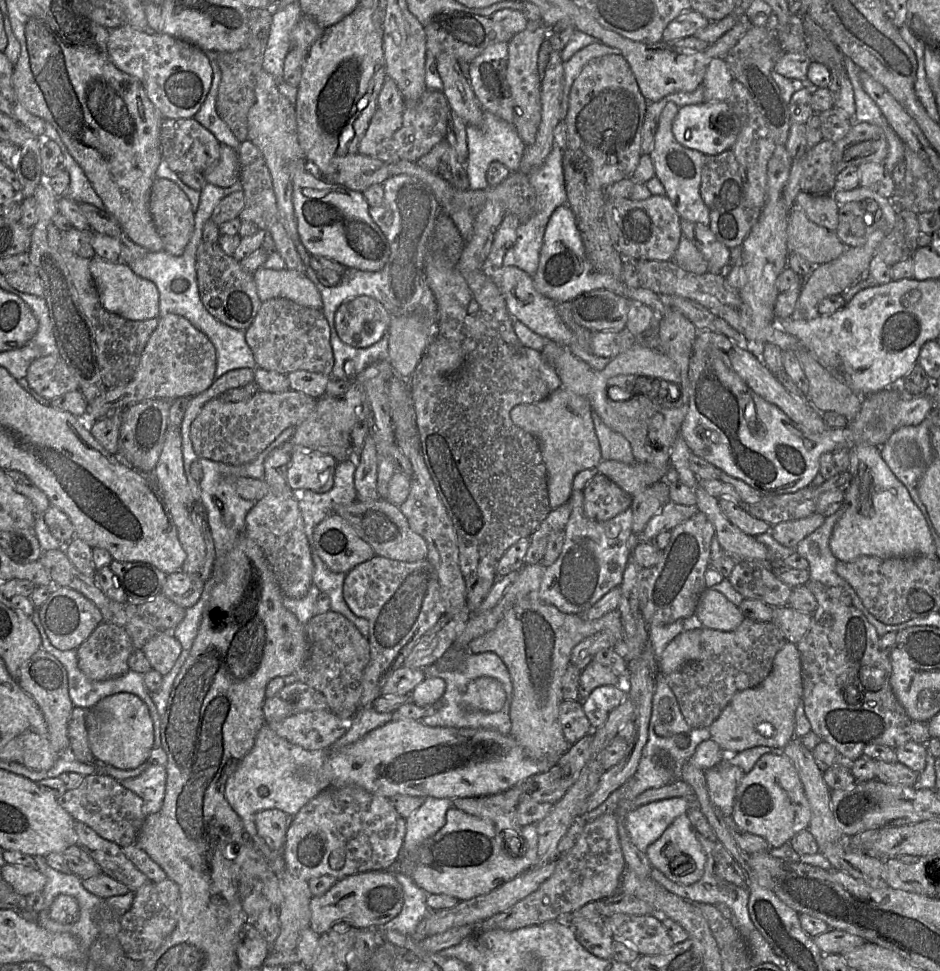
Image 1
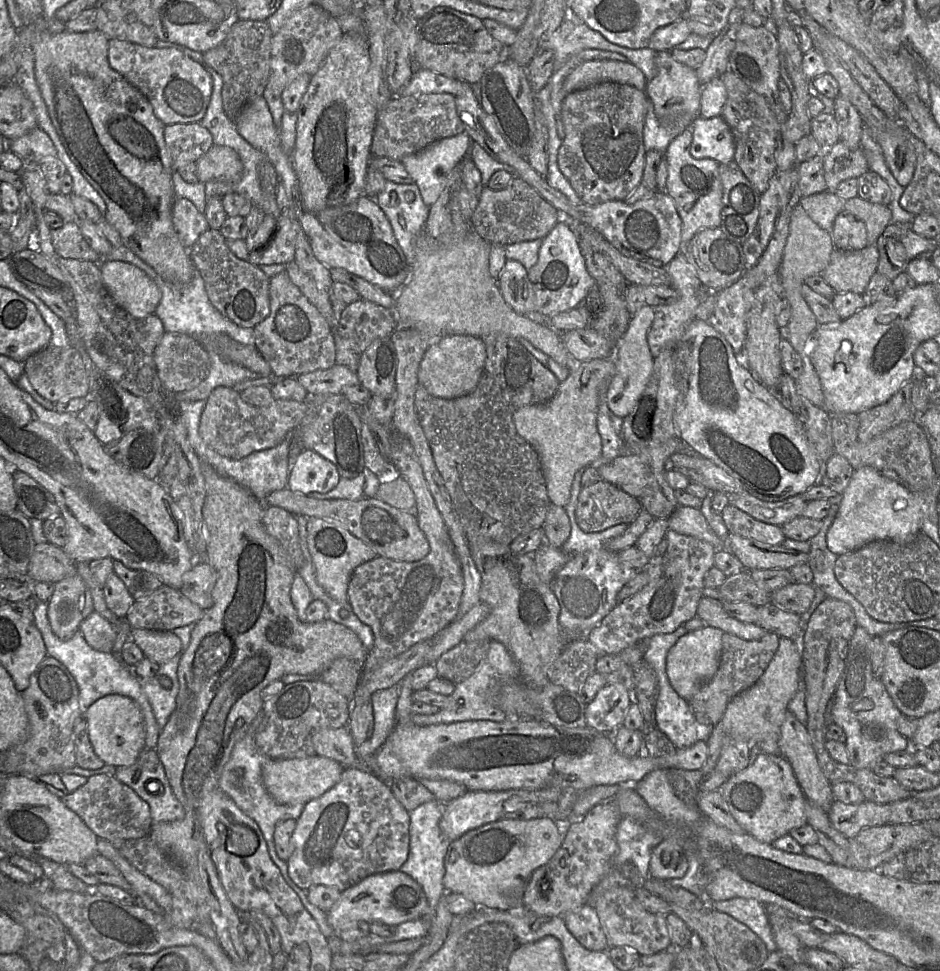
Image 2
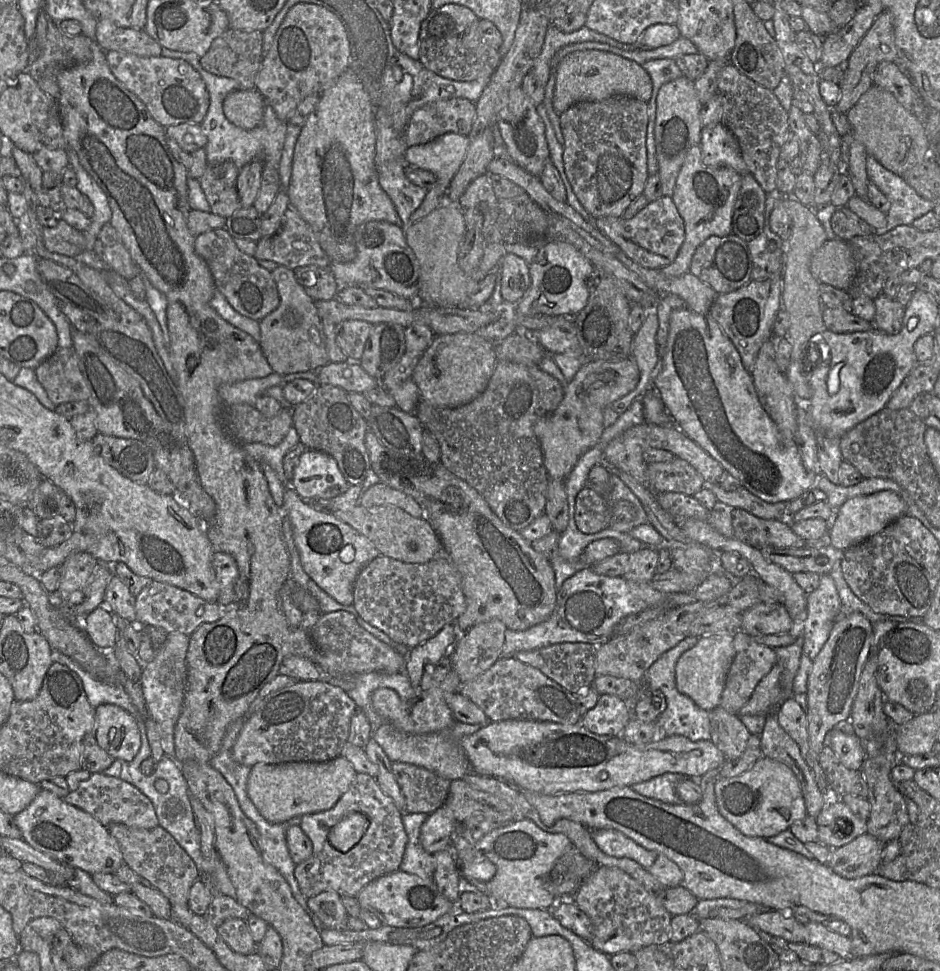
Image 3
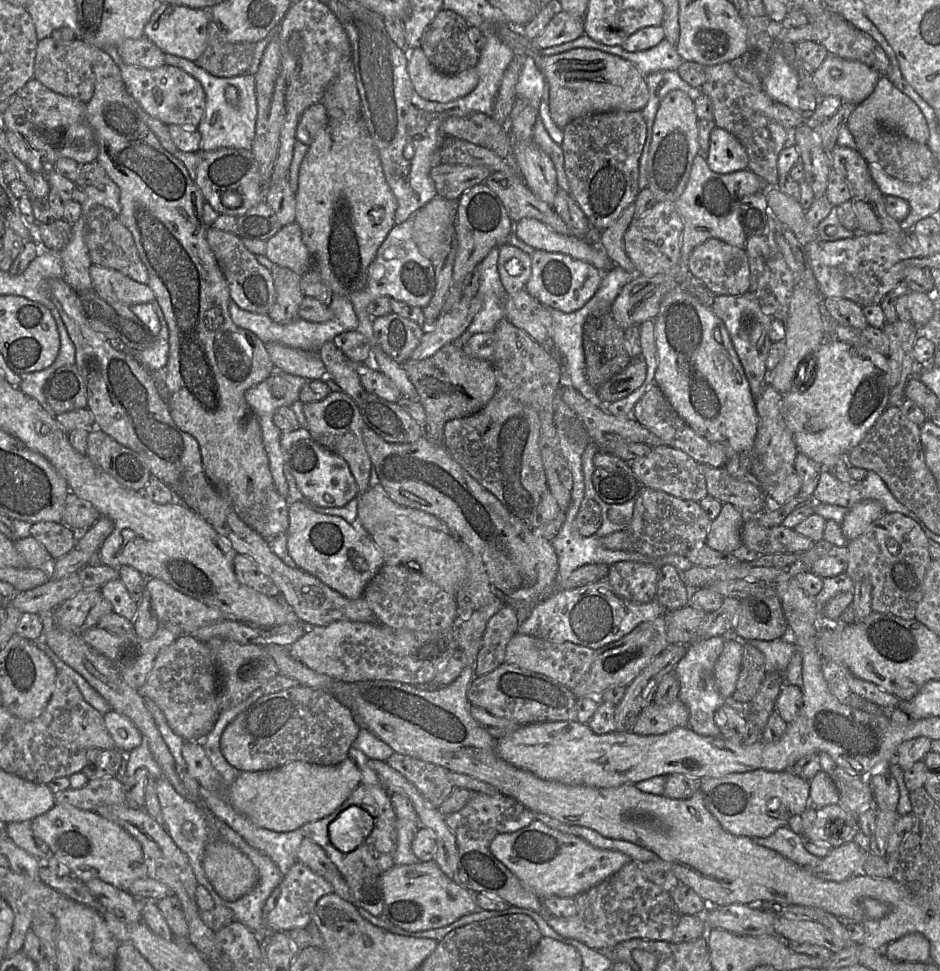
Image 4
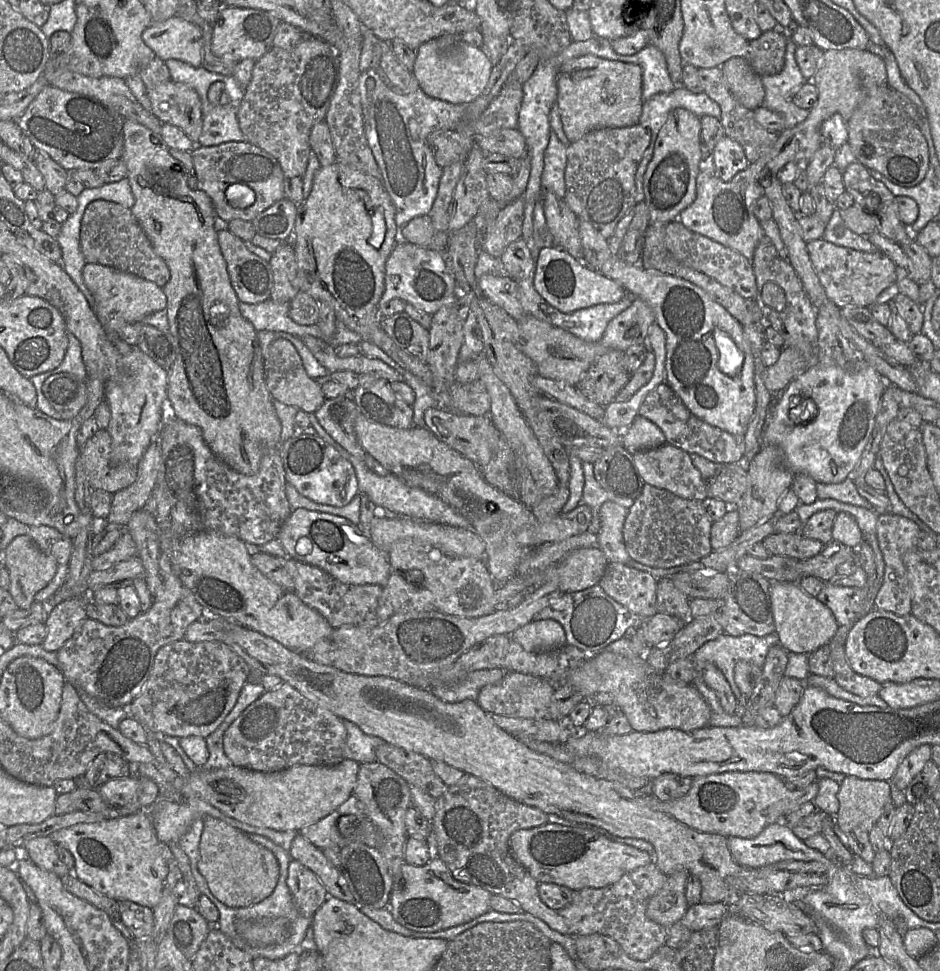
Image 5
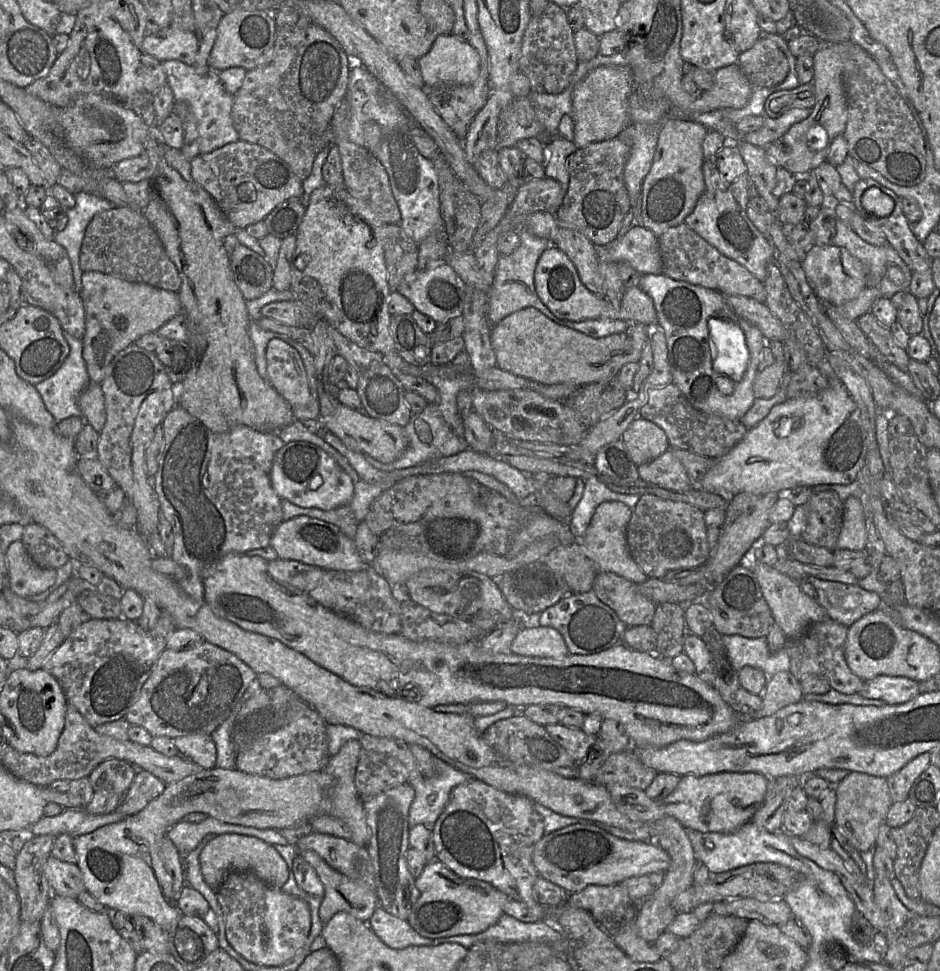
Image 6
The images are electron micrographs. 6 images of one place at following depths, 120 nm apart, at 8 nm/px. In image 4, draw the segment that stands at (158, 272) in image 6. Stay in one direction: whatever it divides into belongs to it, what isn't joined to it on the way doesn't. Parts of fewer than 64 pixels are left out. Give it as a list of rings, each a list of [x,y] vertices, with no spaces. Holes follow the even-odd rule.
[[[102,205],[90,210],[84,227],[84,241],[92,264],[117,270],[136,282],[148,283],[148,272],[139,257],[133,236],[113,211]]]

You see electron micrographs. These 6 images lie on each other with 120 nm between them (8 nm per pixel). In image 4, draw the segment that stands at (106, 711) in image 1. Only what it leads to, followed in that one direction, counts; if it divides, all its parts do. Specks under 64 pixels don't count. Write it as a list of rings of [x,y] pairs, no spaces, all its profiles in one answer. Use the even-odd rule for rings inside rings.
[[[113,710],[104,714],[103,717],[116,749],[122,753],[130,753],[141,745],[143,735],[126,716]]]

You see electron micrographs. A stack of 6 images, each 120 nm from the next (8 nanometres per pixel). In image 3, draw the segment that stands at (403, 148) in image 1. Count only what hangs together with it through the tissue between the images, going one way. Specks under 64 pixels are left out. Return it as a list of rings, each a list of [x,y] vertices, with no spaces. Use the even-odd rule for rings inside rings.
[[[465,98],[440,99],[417,109],[411,116],[403,140],[408,147],[425,144],[446,133],[469,135],[476,106]]]

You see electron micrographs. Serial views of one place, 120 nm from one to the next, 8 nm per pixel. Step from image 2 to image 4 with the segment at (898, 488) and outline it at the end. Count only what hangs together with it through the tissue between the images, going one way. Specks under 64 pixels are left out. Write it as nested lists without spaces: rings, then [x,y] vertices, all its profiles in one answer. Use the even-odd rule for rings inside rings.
[[[863,500],[853,505],[840,524],[848,541],[861,536],[872,522],[885,514],[884,507],[876,500]]]

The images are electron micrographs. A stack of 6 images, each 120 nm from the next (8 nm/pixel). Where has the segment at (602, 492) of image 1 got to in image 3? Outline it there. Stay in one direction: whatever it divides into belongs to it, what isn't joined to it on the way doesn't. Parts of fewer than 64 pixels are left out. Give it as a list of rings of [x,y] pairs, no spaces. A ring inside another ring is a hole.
[[[590,486],[577,494],[575,523],[582,533],[596,533],[615,522],[631,521],[635,516],[635,508],[627,500],[609,502]]]

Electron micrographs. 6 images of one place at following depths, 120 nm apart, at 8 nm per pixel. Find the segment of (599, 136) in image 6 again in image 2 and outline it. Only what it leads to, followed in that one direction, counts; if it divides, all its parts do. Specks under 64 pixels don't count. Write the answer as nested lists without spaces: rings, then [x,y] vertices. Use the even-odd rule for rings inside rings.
[[[591,60],[579,64],[566,77],[563,90],[566,95],[603,82],[626,84],[645,91],[644,73],[629,61]]]

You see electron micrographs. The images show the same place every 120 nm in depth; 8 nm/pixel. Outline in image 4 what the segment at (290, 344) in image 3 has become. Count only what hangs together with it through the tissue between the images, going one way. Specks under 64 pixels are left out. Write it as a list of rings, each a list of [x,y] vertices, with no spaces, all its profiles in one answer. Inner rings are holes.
[[[274,265],[271,273],[276,299],[268,315],[279,324],[288,324],[301,319],[298,312],[305,296],[300,286],[301,276],[289,268],[277,265]]]

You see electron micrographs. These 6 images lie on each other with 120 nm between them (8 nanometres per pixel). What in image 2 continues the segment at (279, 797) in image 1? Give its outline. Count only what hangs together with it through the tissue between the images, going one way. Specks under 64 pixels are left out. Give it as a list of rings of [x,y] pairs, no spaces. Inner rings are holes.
[[[262,710],[257,714],[255,719],[252,721],[245,736],[235,744],[232,750],[230,759],[225,764],[222,770],[222,773],[219,777],[218,787],[235,802],[237,807],[243,813],[245,813],[247,816],[252,818],[257,823],[267,843],[268,853],[273,863],[279,868],[287,884],[298,895],[304,908],[309,912],[309,914],[317,922],[319,929],[321,930],[324,937],[328,938],[334,933],[334,929],[329,925],[327,921],[326,912],[322,911],[321,909],[319,909],[317,906],[315,906],[308,900],[307,890],[301,889],[294,883],[294,881],[288,875],[287,862],[282,860],[276,852],[275,843],[274,843],[274,831],[275,831],[276,824],[279,821],[286,820],[286,819],[297,820],[300,817],[305,804],[280,803],[276,801],[270,795],[270,793],[267,791],[264,785],[262,767],[267,761],[274,760],[274,759],[270,759],[268,756],[262,754],[257,749],[257,746],[256,746],[256,742],[255,742],[256,733],[260,724],[263,721],[263,718],[264,718],[264,712]]]

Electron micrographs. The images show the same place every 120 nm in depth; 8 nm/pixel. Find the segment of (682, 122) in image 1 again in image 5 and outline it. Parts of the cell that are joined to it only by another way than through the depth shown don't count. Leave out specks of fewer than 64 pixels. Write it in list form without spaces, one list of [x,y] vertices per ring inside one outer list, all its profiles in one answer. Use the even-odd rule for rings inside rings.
[[[726,135],[716,144],[713,155],[715,175],[726,182],[745,170],[750,164],[743,147]]]

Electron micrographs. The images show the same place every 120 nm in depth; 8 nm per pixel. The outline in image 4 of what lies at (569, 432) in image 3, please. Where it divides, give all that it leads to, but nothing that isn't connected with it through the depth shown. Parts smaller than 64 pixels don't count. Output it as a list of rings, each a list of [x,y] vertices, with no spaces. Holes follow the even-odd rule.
[[[643,358],[632,359],[632,362],[596,389],[603,402],[615,402],[623,399],[642,386],[647,375],[647,365]]]

